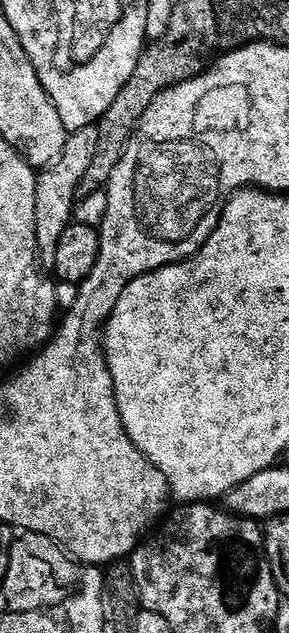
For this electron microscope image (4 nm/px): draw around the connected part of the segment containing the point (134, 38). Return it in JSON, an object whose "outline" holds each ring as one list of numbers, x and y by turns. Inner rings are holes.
{"outline":[[119,22,114,27,116,37,122,40,123,36,123,56,112,55,107,59,99,59,87,71,89,82,85,82,85,86,69,86,54,93,55,109,61,114,61,122,67,127,68,133,83,132,90,124,91,127,98,125,117,98,117,94,129,82,129,78,133,78,140,58,145,55,145,45,148,43,147,28,143,24,127,23,131,22]]}

